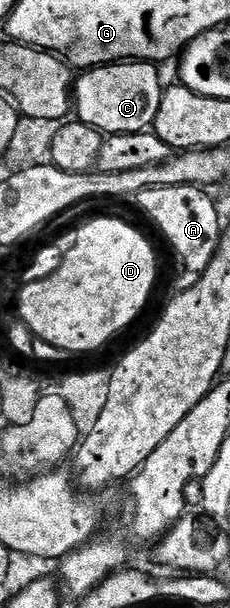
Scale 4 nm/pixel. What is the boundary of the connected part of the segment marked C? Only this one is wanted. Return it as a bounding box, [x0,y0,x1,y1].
[73,61,165,136]

